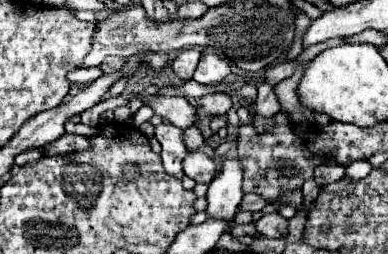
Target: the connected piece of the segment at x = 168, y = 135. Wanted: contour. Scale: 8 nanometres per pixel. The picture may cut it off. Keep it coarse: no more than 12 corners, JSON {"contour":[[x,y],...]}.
{"contour":[[156,126],[166,174],[184,178],[182,130]]}

